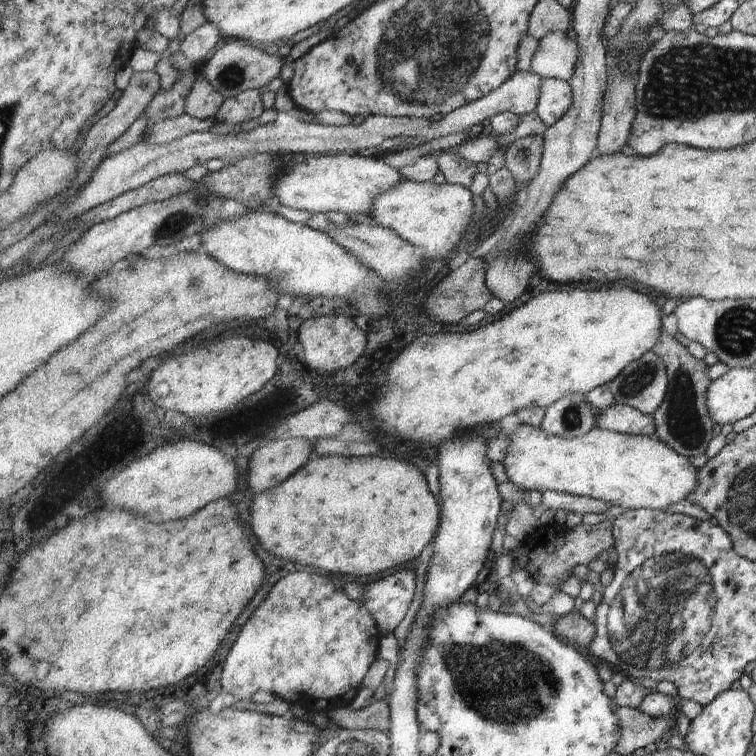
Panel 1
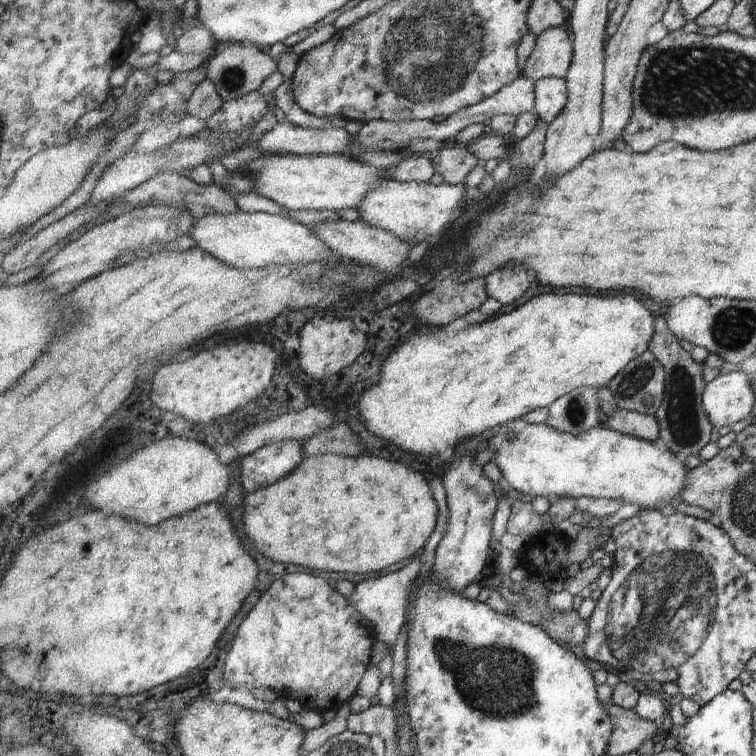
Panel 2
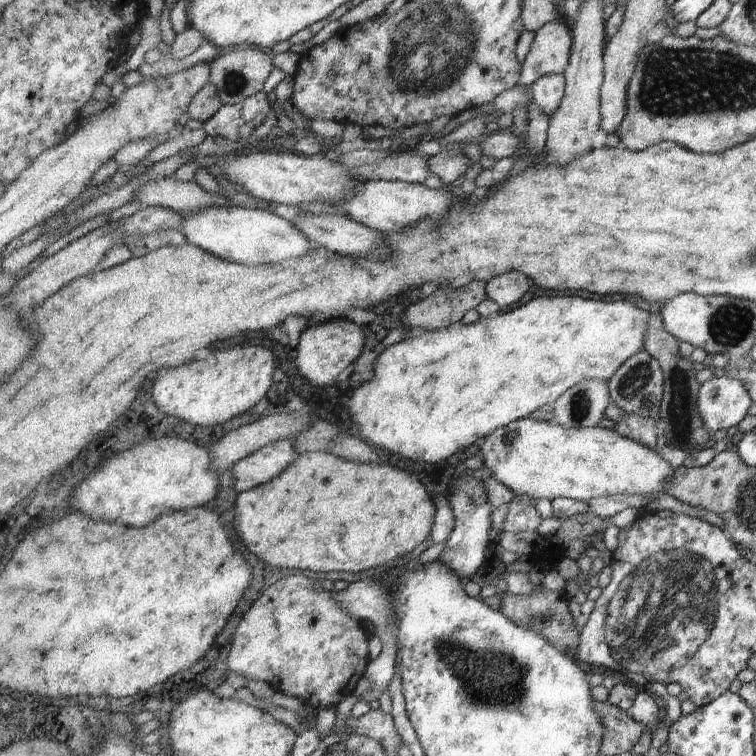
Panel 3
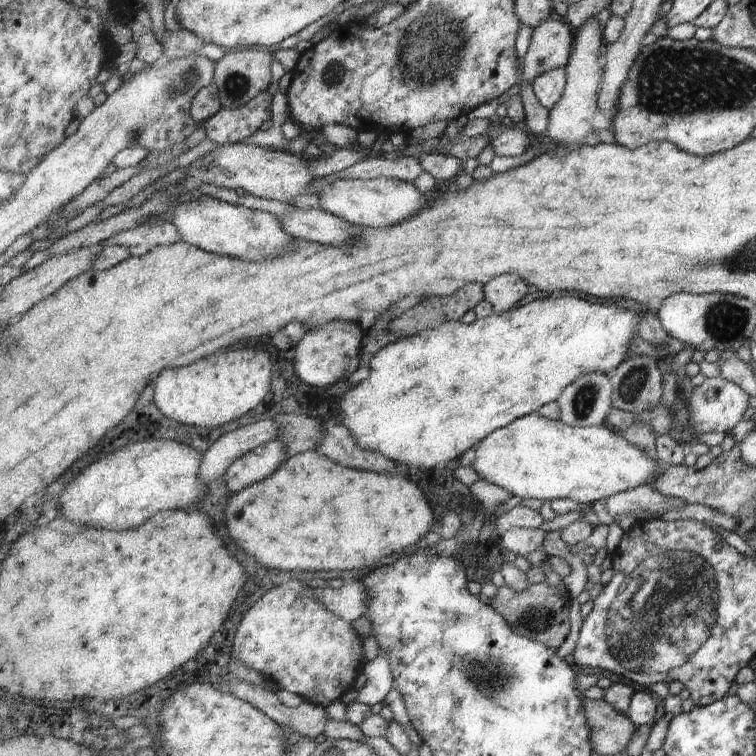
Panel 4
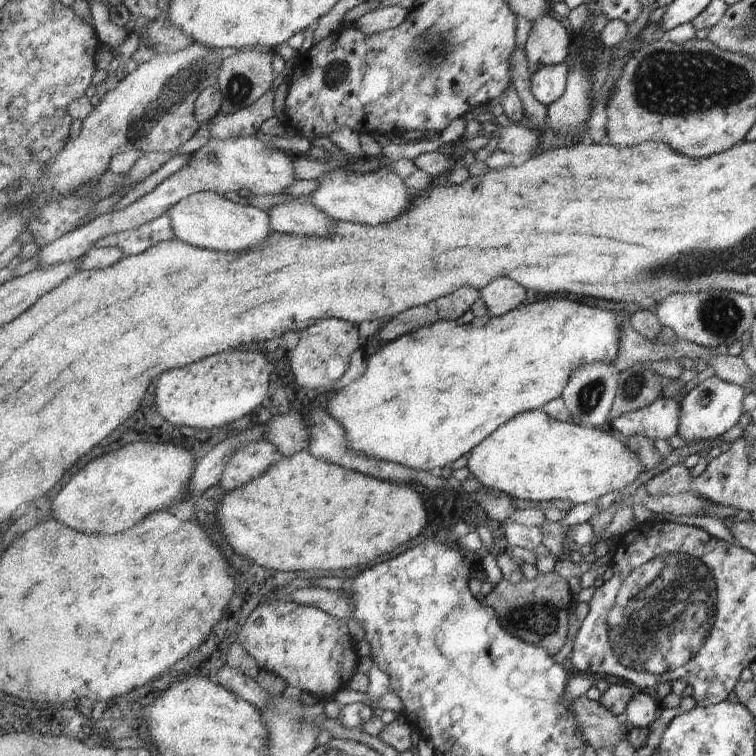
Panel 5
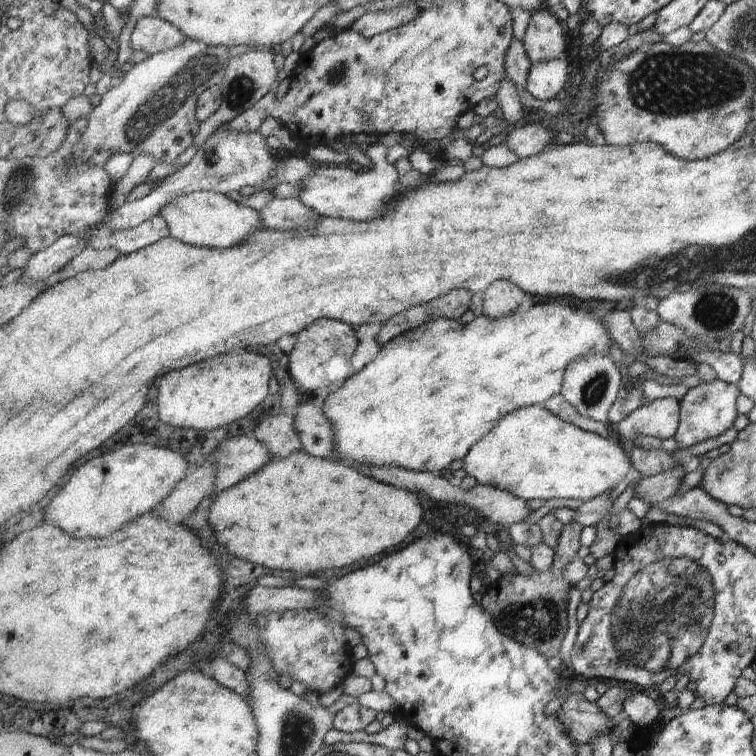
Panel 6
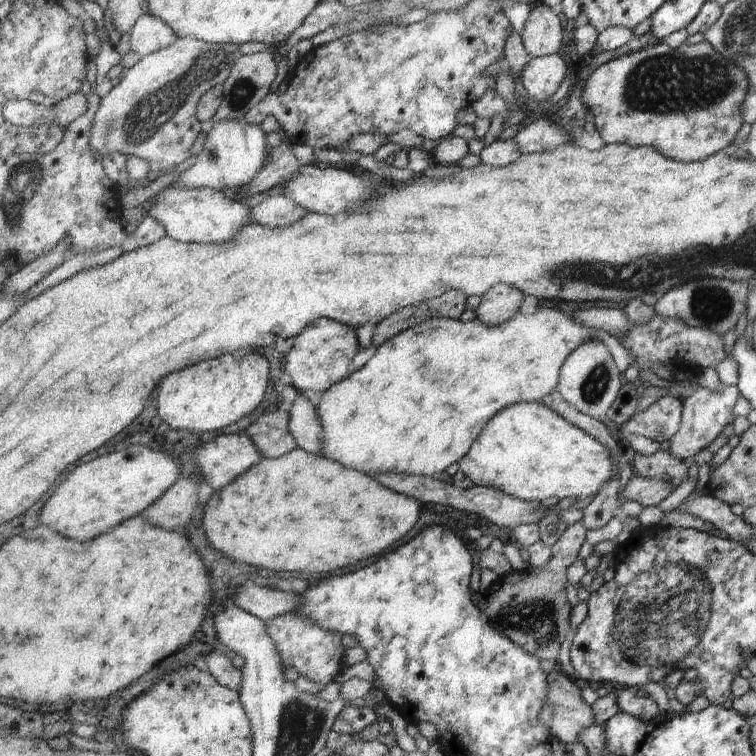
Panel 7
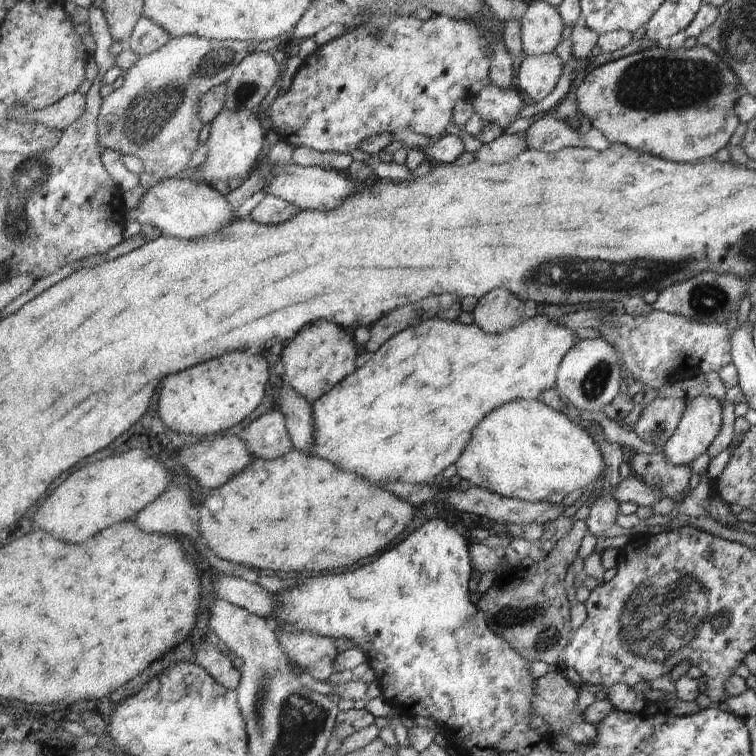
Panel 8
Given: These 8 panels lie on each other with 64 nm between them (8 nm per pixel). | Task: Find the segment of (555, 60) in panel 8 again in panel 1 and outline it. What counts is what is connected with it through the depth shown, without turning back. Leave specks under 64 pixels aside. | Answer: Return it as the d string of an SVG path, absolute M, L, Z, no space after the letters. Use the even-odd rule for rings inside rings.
M545 79L536 112L541 121L549 128L568 113L573 99L573 89L569 81Z

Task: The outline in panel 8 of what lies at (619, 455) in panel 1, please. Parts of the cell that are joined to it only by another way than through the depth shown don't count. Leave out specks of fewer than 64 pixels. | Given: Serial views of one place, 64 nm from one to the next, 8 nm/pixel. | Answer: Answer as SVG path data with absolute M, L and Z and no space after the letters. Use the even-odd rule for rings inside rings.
M519 399L498 406L482 418L455 466L458 476L467 479L475 488L483 487L502 497L536 503L557 492L571 494L579 488L583 488L586 494L592 491L593 484L605 470L605 458L599 451L599 443L593 440L587 429L541 400Z

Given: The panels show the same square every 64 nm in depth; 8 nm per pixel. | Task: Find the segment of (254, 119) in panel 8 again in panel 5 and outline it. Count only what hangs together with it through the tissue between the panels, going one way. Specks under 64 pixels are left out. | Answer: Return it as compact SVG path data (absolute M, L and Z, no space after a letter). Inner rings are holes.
M256 135L213 139L191 156L191 160L181 170L163 180L149 194L137 199L124 209L117 209L95 217L84 227L64 234L58 241L44 246L36 255L38 265L35 269L52 267L61 263L77 261L100 238L139 228L149 221L167 214L167 211L184 198L201 191L218 192L220 195L237 193L243 188L252 194L281 194L287 186L298 180L294 173L294 159L285 156L283 151L259 140Z

